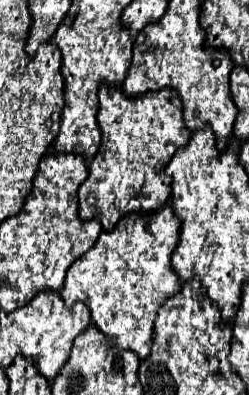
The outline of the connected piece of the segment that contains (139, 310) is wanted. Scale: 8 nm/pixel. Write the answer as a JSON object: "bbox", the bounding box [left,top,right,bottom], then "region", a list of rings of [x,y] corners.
{"bbox":[60,203,182,361],"region":[[[168,203],[164,211],[148,219],[126,215],[112,231],[102,231],[94,247],[72,263],[60,293],[64,303],[74,305],[82,301],[90,309],[94,327],[98,327],[114,347],[128,349],[144,361],[150,355],[154,319],[160,305],[182,289],[170,265],[178,233],[180,221],[172,215]]]}

